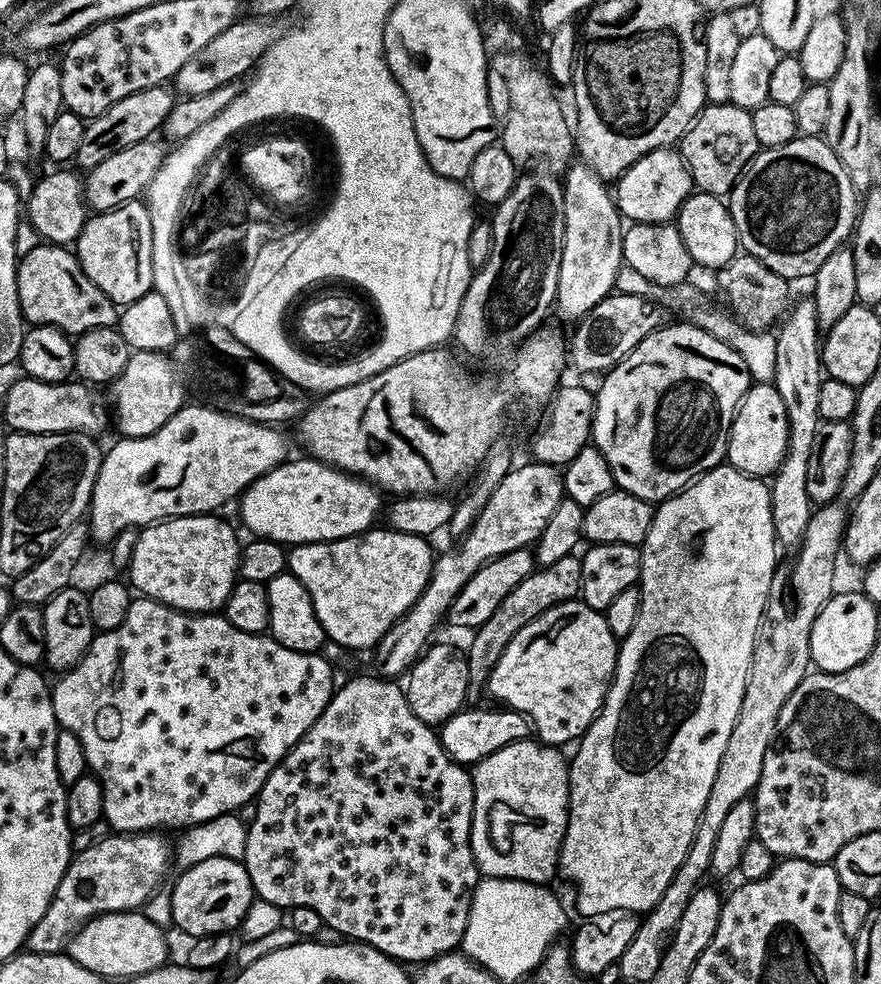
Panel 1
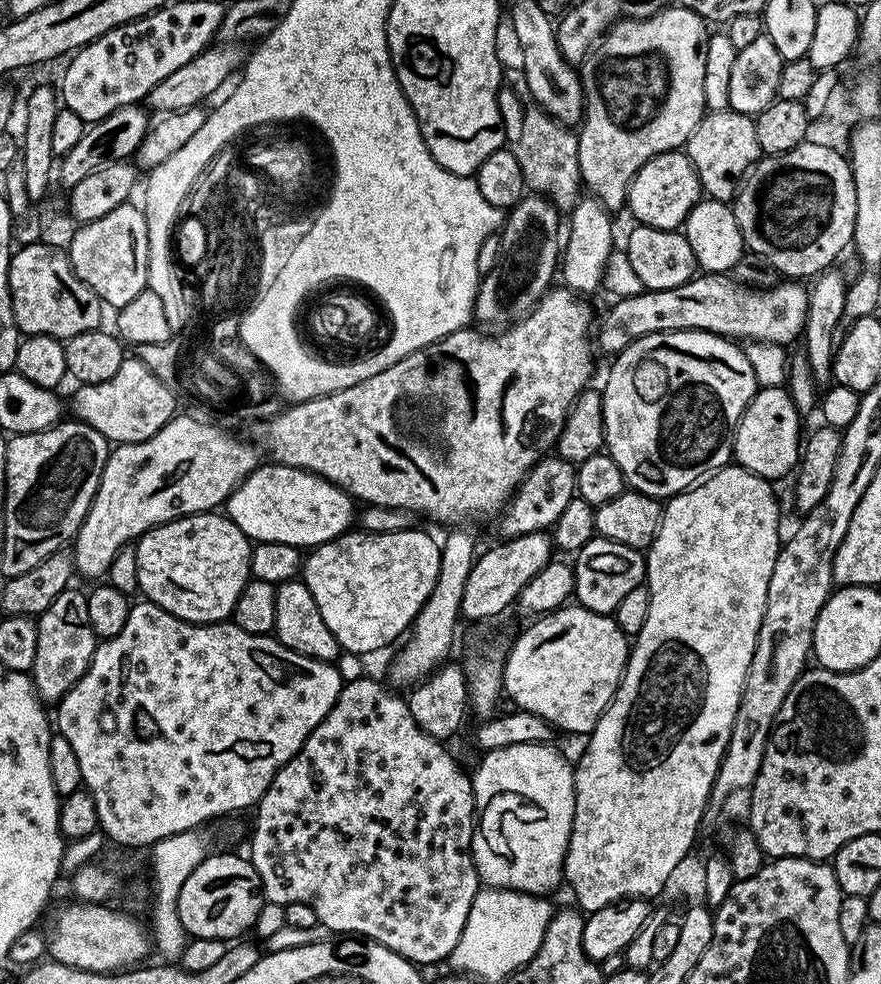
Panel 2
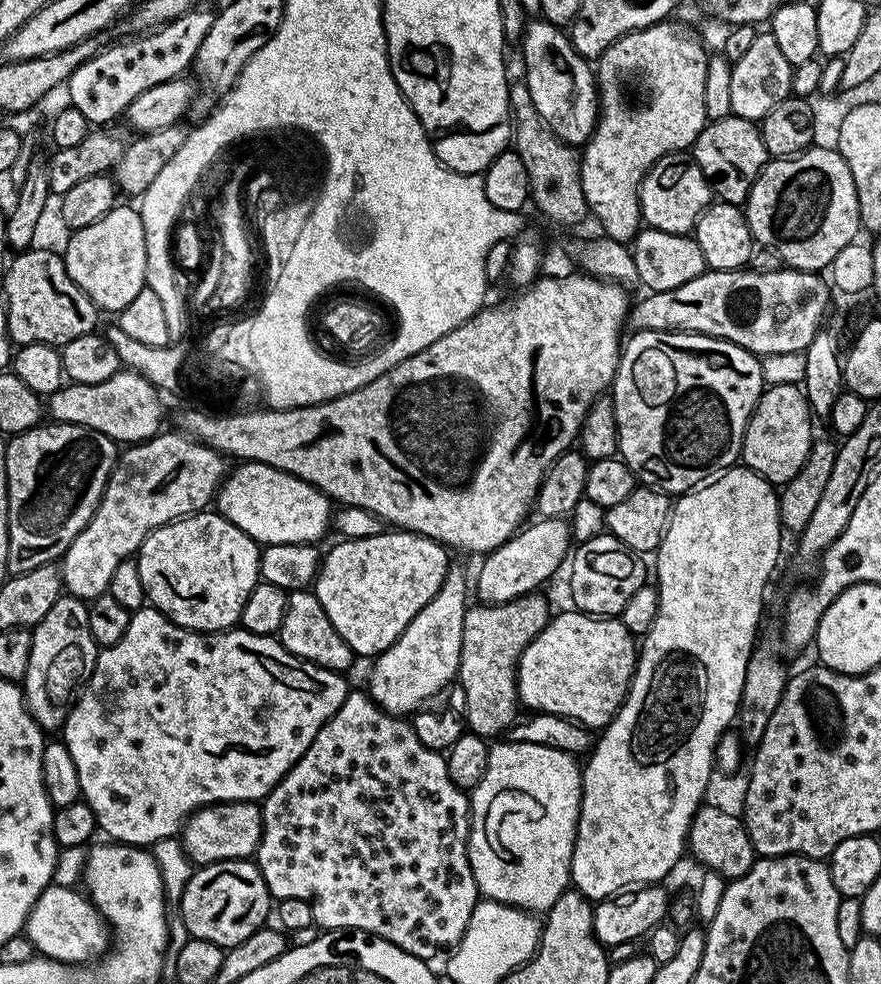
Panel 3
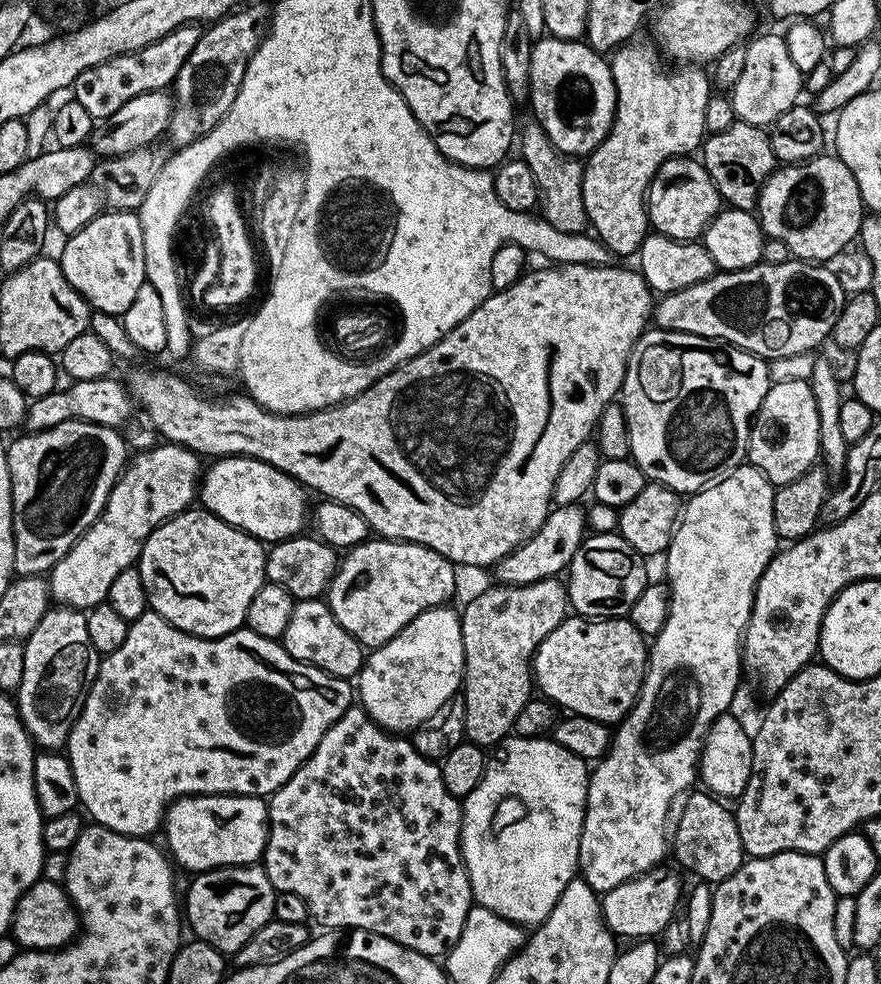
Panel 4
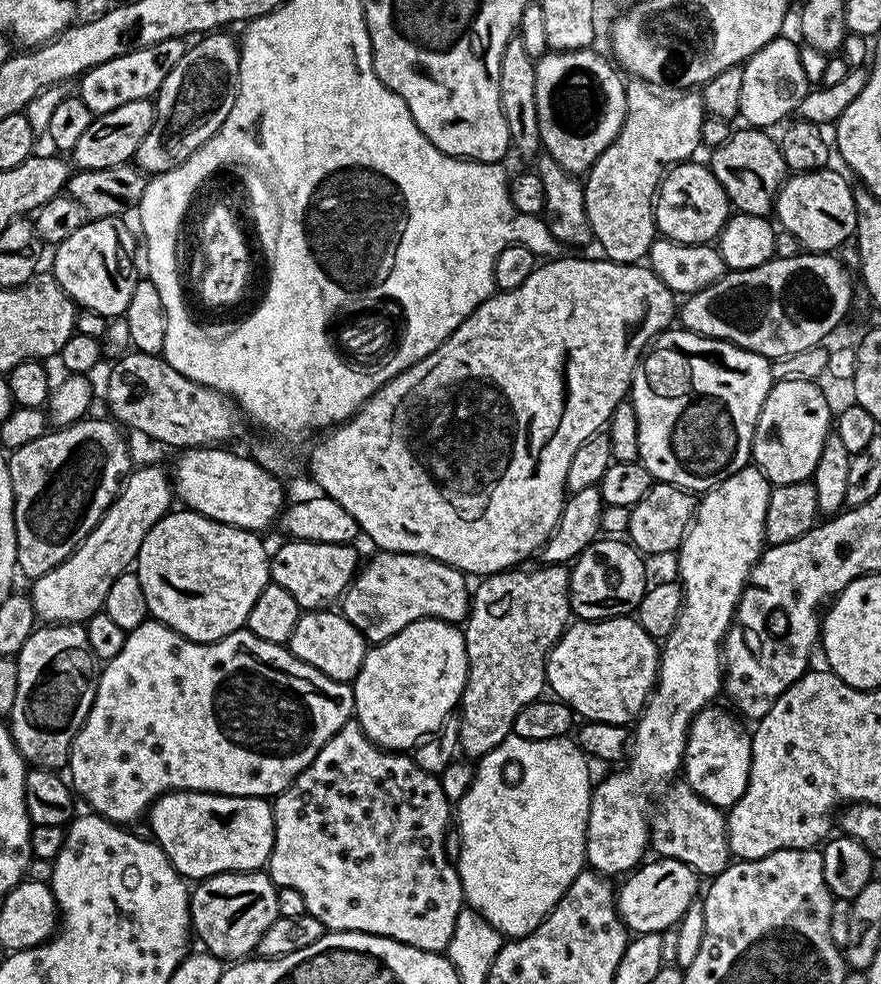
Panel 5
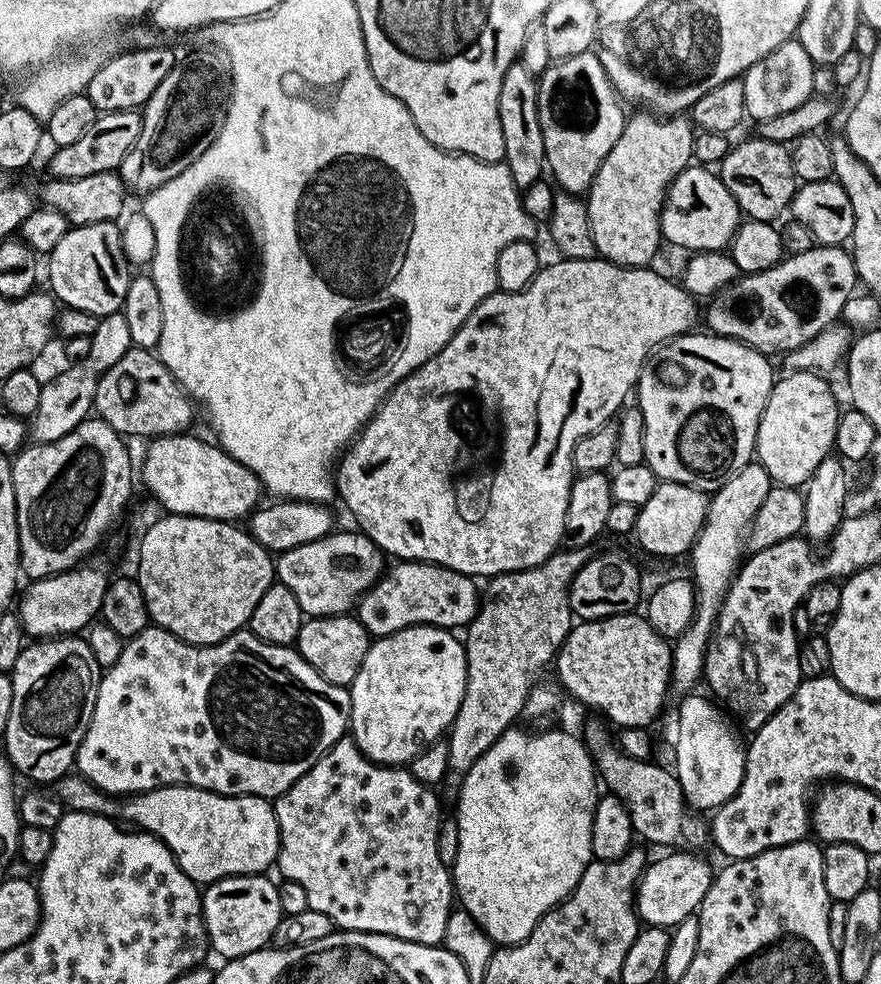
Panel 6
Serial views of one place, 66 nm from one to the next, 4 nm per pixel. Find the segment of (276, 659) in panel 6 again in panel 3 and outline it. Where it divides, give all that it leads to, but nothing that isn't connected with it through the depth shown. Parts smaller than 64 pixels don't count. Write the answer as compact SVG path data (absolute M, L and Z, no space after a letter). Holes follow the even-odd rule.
M145 606L133 612L130 626L126 626L126 634L122 634L122 638L118 638L118 642L108 648L97 651L94 670L80 689L62 729L64 745L70 750L70 758L74 758L74 767L78 769L80 795L90 810L94 810L97 829L101 833L105 832L109 841L118 844L153 846L159 840L175 837L198 808L208 804L233 804L235 800L263 801L272 787L300 761L302 754L306 754L318 730L322 730L325 722L348 697L350 685L344 679L341 673L299 660L283 648L279 639L270 636L259 636L243 630L207 634L191 632L188 628L178 626L169 616L163 616L154 607Z

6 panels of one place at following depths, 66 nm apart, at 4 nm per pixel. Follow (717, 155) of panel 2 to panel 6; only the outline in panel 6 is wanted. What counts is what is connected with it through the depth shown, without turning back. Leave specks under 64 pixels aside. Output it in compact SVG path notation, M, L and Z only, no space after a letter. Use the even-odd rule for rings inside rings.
M759 134L753 140L733 143L726 158L718 165L720 181L730 190L734 202L738 202L741 213L749 220L776 222L780 215L787 213L798 187L794 174L792 153L787 143L764 140Z

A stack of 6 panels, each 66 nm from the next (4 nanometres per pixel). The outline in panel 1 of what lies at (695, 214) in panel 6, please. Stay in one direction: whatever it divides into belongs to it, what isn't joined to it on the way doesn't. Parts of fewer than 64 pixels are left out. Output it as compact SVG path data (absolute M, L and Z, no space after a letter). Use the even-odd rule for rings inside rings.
M675 147L659 148L634 162L614 184L614 199L621 217L637 224L675 221L686 198L694 191L692 175Z

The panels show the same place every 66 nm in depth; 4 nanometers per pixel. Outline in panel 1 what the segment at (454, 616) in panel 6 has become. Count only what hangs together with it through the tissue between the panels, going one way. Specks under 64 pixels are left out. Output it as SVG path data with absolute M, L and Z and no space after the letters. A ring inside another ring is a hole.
M373 526L359 536L295 545L288 552L287 571L306 586L331 643L372 650L426 590L434 563L434 551L428 544L423 536Z

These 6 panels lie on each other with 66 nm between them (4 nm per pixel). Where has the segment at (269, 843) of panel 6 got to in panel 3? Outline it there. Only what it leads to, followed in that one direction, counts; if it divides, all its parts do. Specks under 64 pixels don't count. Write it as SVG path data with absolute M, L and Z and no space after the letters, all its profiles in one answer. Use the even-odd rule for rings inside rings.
M235 800L233 804L208 804L189 816L182 829L185 855L193 865L217 864L223 860L247 860L260 844L264 817L259 803Z

